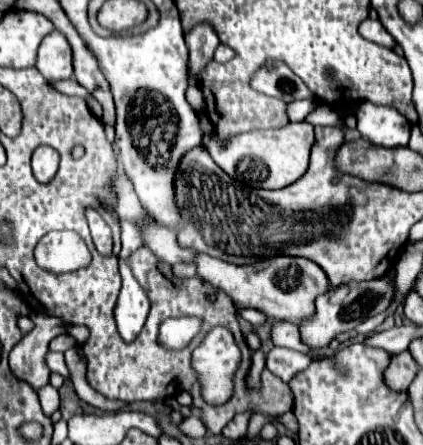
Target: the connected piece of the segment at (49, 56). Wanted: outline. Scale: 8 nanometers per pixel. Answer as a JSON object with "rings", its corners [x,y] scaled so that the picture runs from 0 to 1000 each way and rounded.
{"rings":[[[142,70],[113,74],[90,110],[90,137],[85,155],[104,169],[113,182],[142,182],[165,178],[175,169],[170,151],[170,110],[156,83]]]}

